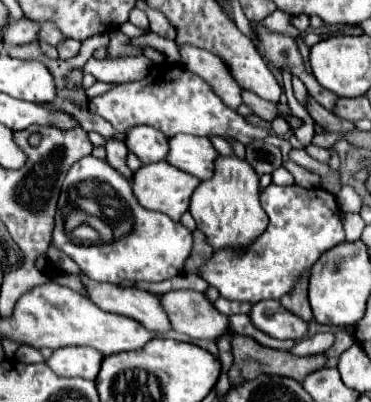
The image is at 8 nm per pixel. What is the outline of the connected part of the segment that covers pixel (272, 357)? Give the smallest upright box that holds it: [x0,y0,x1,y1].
[229,336,325,386]

